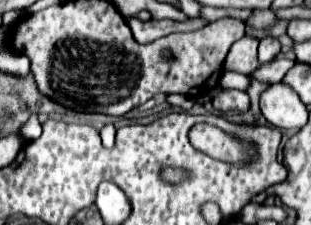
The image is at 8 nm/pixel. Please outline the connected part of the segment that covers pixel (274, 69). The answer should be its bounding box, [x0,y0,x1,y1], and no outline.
[252,59,294,85]

